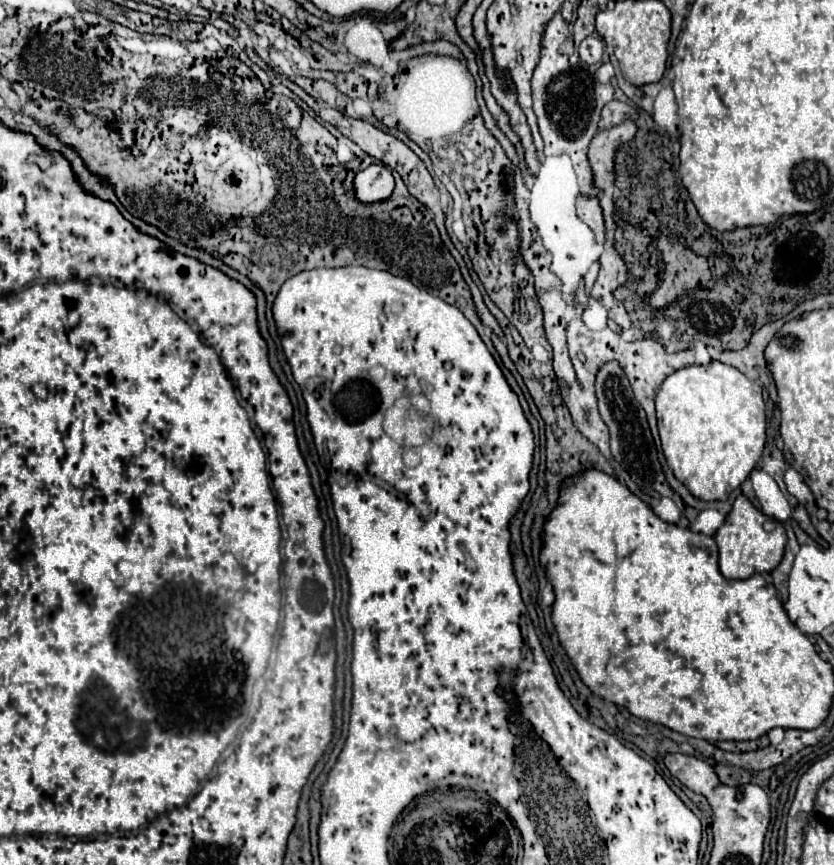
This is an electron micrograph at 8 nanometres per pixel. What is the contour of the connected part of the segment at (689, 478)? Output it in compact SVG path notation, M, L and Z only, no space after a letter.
M711 362L707 366L687 366L665 378L661 390L655 396L657 427L663 454L675 478L699 500L727 500L729 494L739 488L759 462L765 448L765 402L761 386L753 384L737 368Z

